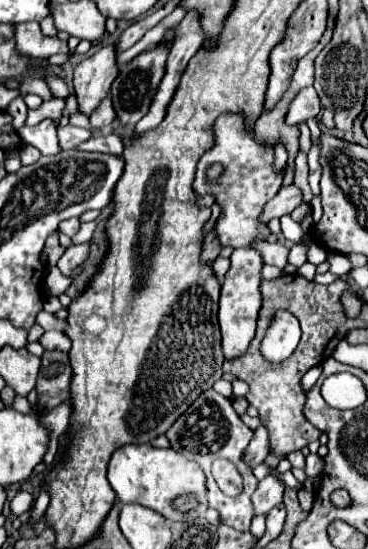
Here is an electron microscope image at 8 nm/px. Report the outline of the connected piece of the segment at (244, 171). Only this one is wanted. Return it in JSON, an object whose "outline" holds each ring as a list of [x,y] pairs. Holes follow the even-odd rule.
{"outline":[[[221,115],[215,123],[215,147],[209,149],[199,165],[197,165],[197,177],[195,177],[195,189],[197,195],[215,195],[215,199],[221,203],[221,221],[217,223],[217,233],[221,239],[221,245],[231,247],[247,247],[253,239],[269,237],[269,227],[259,225],[259,215],[263,211],[263,205],[277,195],[281,189],[283,173],[275,173],[273,169],[273,149],[263,147],[255,143],[253,135],[245,133],[243,119],[239,115]],[[219,163],[223,167],[223,173],[215,181],[207,181],[207,169],[211,165]]]}

